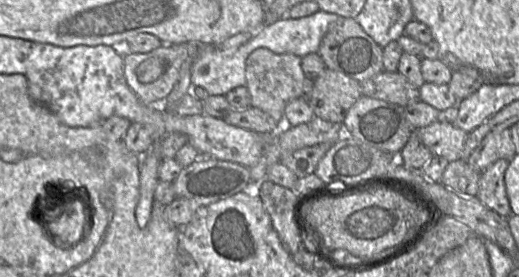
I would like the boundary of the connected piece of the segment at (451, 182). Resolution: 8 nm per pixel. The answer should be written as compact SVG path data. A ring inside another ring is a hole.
M460 159L448 163L439 182L454 192L476 196L481 173Z

